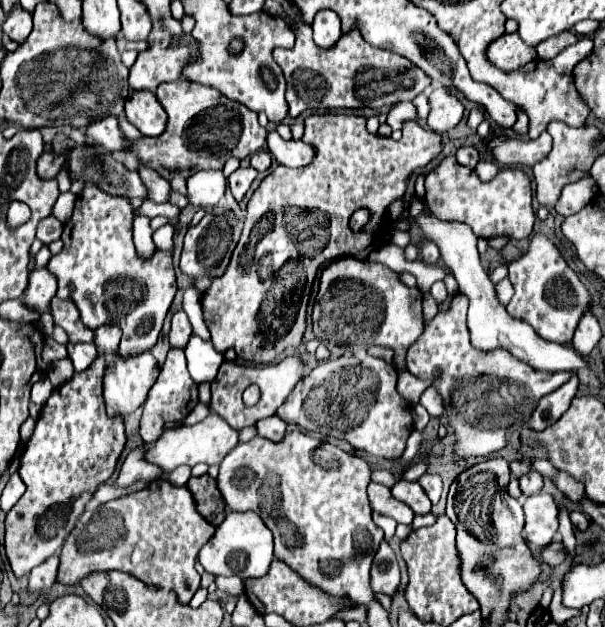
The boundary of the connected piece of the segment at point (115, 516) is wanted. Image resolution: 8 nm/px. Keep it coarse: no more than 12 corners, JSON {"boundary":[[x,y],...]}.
{"boundary":[[156,478],[66,538],[58,582],[120,570],[174,590],[214,526]]}

